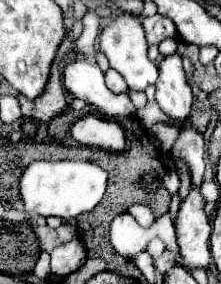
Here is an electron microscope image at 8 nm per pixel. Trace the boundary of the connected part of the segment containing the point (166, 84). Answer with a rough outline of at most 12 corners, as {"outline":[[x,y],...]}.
{"outline":[[179,54],[163,58],[155,100],[175,122],[187,120],[193,92]]}

